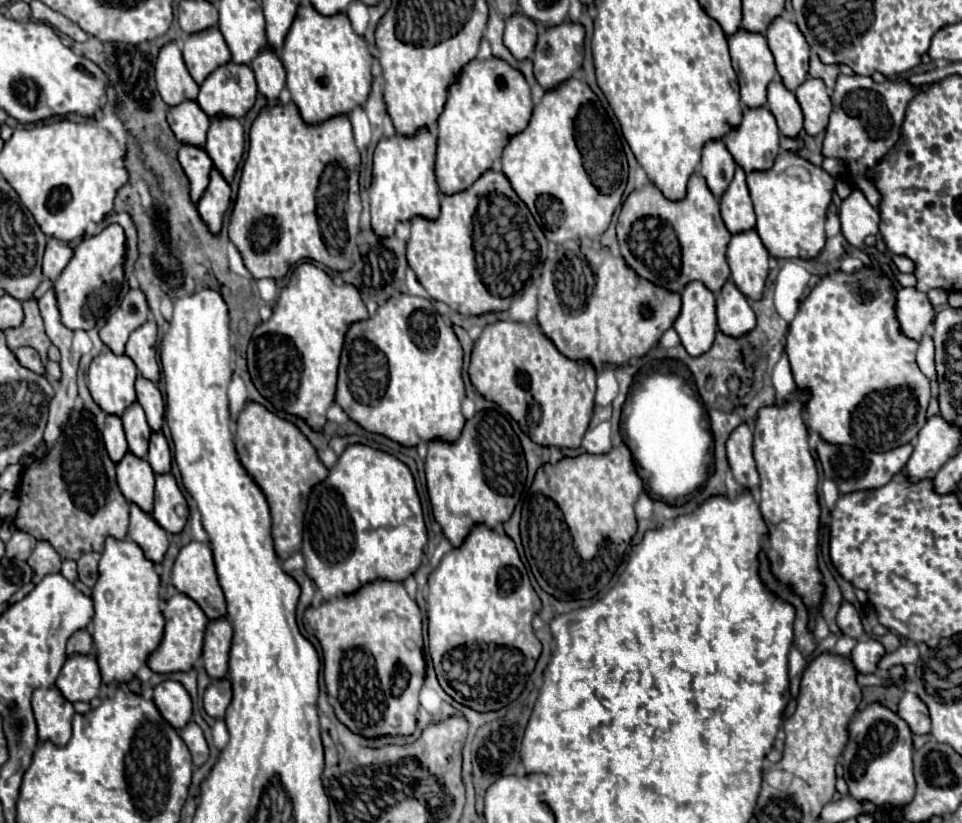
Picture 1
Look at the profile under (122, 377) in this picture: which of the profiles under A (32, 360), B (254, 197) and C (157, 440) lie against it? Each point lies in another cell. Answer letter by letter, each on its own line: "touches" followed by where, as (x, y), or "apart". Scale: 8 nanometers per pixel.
A: apart
B: apart
C: apart

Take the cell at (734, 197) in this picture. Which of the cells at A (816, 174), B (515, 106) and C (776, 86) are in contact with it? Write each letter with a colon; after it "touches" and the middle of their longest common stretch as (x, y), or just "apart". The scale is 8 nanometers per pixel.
A: touches (751, 200)
B: apart
C: apart

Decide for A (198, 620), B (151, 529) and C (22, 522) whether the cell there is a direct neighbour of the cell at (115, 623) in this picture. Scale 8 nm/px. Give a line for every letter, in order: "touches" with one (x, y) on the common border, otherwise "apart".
A: touches (162, 633)
B: touches (141, 549)
C: touches (111, 537)

